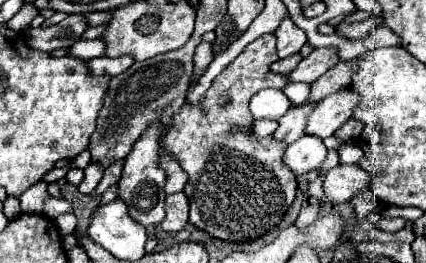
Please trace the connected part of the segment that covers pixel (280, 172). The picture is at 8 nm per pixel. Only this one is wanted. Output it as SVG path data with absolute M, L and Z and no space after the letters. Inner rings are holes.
M265 34L251 42L239 56L231 62L213 80L211 88L203 94L203 98L195 106L183 104L177 114L173 114L173 122L169 134L165 134L165 150L179 162L179 166L189 174L189 182L185 186L185 196L191 202L189 222L197 228L209 232L215 238L231 240L231 242L251 242L259 236L267 234L273 226L279 224L287 208L291 206L297 192L297 176L283 164L283 154L287 144L275 140L272 135L260 138L253 134L253 116L249 112L249 100L255 92L263 88L285 88L289 84L289 76L275 74L271 64L279 60L277 56L277 38L275 34ZM237 124L241 130L237 136L229 138L227 128Z

